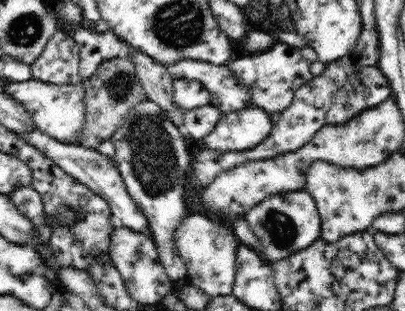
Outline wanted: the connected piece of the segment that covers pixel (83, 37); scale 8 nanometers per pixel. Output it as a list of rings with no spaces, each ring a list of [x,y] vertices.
[[[89,27],[78,28],[73,39],[79,46],[79,75],[82,81],[90,78],[101,62],[122,55],[125,49],[124,42],[111,30],[95,33]]]

